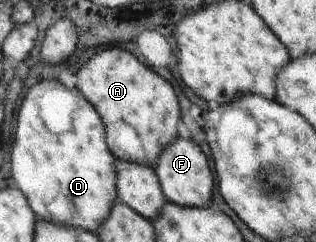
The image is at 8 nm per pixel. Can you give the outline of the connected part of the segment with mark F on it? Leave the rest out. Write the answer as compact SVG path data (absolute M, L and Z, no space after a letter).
M175 137L165 149L161 151L154 168L159 179L159 185L163 195L171 203L185 205L185 207L208 207L213 199L214 175L212 175L206 156L199 145L191 139Z

